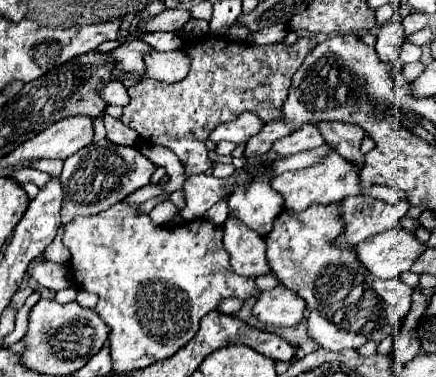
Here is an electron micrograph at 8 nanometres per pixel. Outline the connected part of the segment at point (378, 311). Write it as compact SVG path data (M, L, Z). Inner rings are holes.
M340 204L328 206L308 206L304 212L282 212L274 220L272 232L266 236L266 258L272 272L280 278L280 282L296 290L308 304L308 332L314 342L318 342L326 350L346 350L360 348L368 340L384 340L386 336L396 332L396 324L410 310L410 294L412 288L402 282L400 276L392 280L380 280L374 274L364 270L360 258L356 258L356 248L340 248L334 240L344 232L344 224L340 222Z

